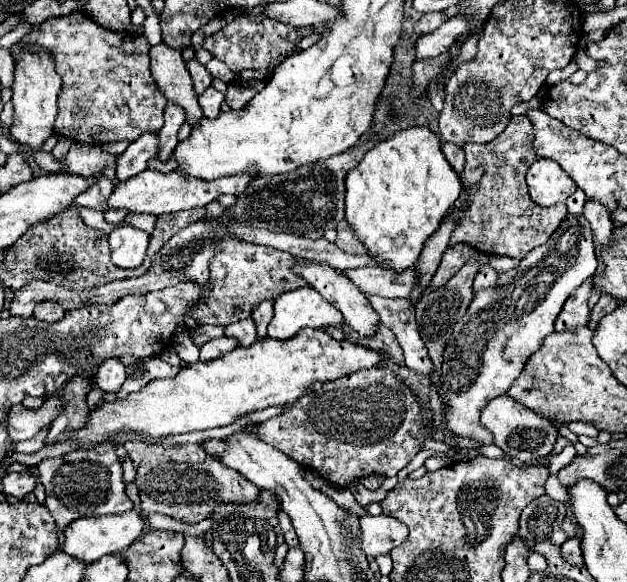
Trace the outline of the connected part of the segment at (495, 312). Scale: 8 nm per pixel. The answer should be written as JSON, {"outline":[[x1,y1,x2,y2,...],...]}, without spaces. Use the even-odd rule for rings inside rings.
{"outline":[[567,215,567,219,557,227,553,237,545,245,535,247,517,267,505,271,499,275,495,287,481,289,475,293,469,309,461,317,461,321,453,327,453,341,445,347,443,353,443,371,441,371,441,383,445,385,445,399,447,399,447,427,453,435,465,435,465,437,477,437,477,441,489,445,493,443,491,433,481,427,479,415,485,405,505,393,509,385,519,377,521,369,525,367,525,361,539,351,543,339,551,335,555,329,555,319,561,313,563,303,567,297,583,283,587,281,597,269,597,257,591,243,591,227,585,217]]}

